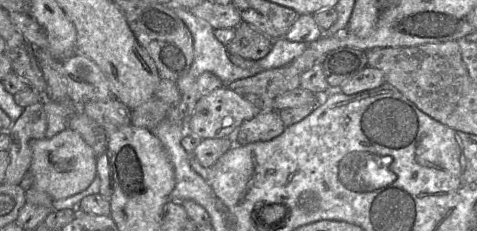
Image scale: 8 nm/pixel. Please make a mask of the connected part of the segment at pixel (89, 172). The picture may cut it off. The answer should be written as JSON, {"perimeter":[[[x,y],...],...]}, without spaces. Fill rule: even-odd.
{"perimeter":[[[66,128],[52,138],[35,142],[29,172],[33,186],[47,193],[53,200],[64,199],[85,190],[97,175],[97,156],[79,133]]]}

